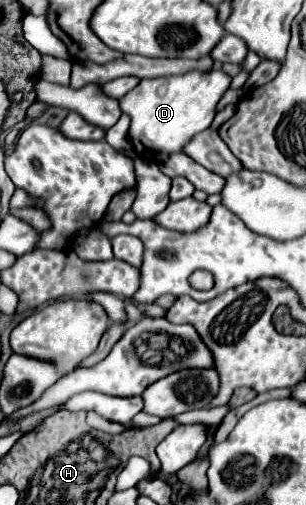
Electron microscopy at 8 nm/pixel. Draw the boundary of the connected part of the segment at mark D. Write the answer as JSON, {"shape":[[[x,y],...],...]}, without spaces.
{"shape":[[[189,71],[183,75],[169,75],[159,79],[141,79],[119,105],[131,117],[129,141],[139,157],[161,163],[167,155],[183,149],[185,143],[199,131],[207,129],[215,117],[215,105],[229,89],[231,77],[223,71]]]}

